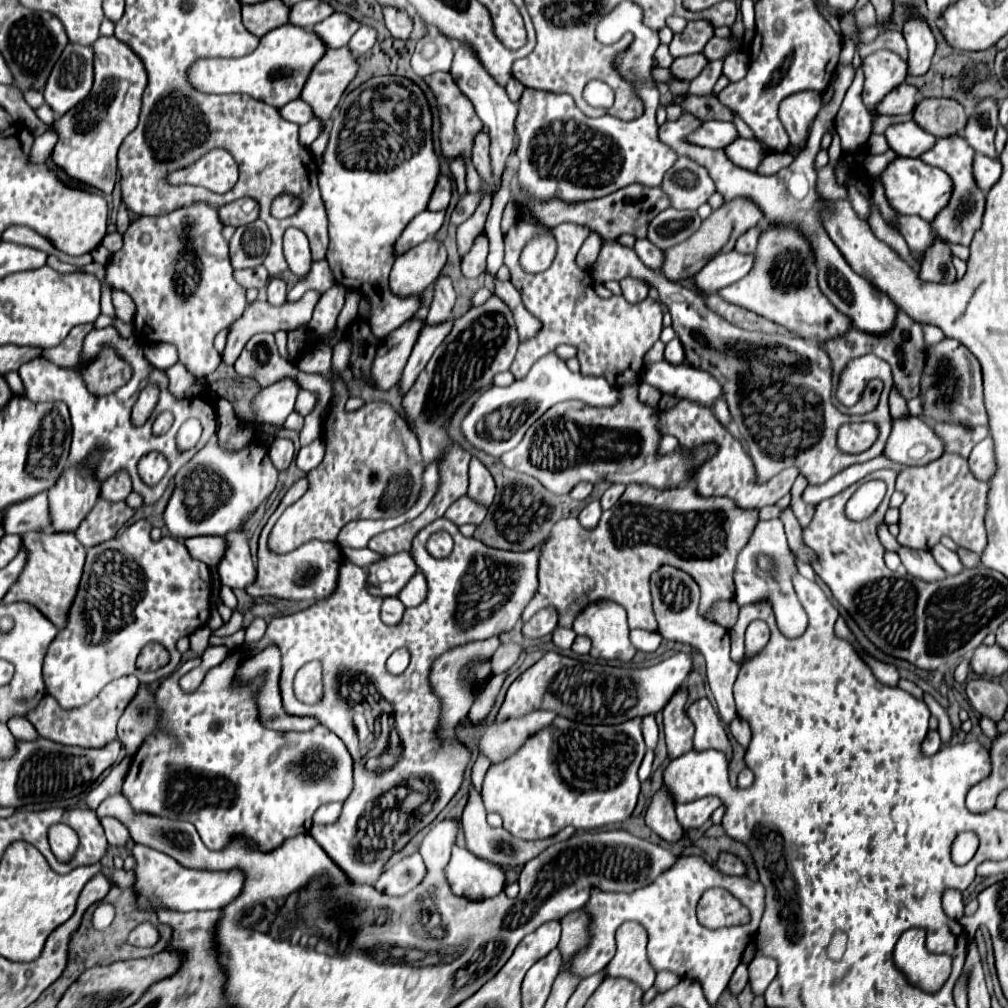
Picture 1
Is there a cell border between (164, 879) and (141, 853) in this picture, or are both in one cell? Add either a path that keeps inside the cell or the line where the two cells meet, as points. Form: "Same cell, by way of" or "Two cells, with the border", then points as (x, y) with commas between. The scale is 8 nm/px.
Same cell, by way of (146, 871)

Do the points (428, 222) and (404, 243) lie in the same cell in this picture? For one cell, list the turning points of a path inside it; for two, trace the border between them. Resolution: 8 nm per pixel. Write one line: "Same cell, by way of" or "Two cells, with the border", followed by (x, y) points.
Same cell, by way of (426, 220)

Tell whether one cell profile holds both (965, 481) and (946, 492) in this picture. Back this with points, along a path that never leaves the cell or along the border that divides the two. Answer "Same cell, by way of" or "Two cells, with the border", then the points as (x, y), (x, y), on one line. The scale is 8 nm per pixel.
Same cell, by way of (956, 486)

